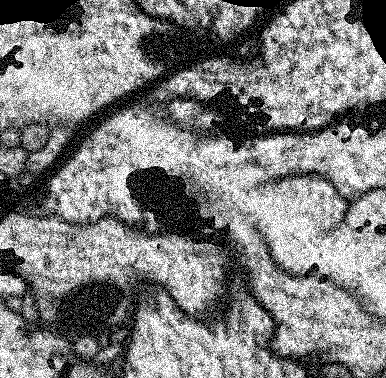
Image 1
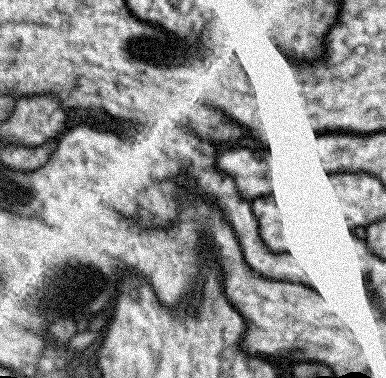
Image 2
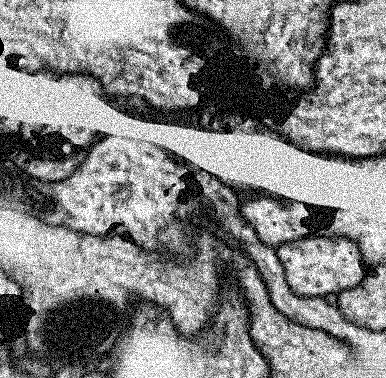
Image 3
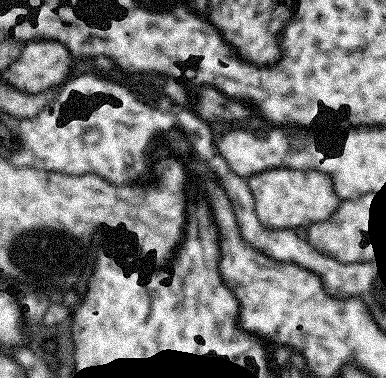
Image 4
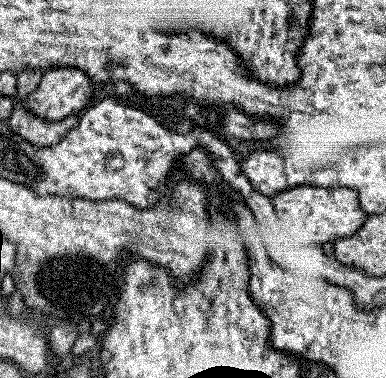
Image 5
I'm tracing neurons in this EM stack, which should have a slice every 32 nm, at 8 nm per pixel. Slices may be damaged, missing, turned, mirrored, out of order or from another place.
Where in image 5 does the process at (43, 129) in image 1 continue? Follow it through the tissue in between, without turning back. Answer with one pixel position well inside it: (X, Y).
(28, 80)

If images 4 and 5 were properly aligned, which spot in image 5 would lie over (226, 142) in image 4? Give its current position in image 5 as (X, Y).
(248, 162)

